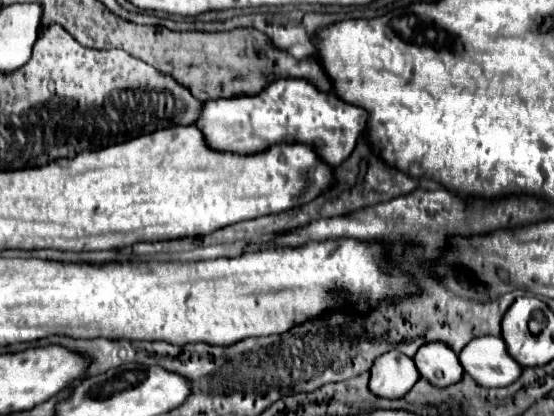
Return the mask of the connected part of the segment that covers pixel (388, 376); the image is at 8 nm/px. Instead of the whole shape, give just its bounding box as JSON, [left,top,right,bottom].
[369,350,419,398]

